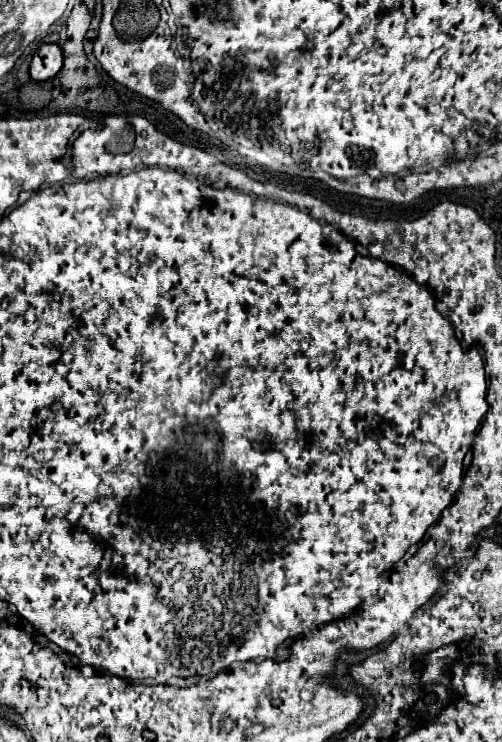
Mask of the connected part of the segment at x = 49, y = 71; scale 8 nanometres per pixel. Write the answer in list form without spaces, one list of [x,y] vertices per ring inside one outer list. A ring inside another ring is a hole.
[[[42,45],[30,63],[32,81],[48,81],[62,67],[62,51],[58,45]]]

